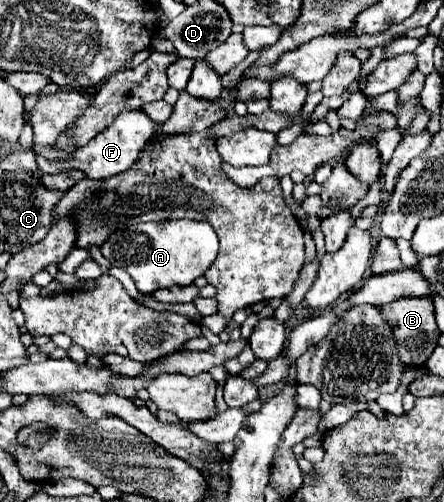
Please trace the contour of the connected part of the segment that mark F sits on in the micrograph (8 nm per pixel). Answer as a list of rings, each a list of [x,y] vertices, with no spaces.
[[[125,111],[125,113],[119,113],[115,121],[109,127],[105,127],[95,139],[91,139],[85,147],[73,151],[73,155],[69,155],[67,161],[59,163],[59,161],[49,161],[45,157],[37,157],[37,165],[43,173],[63,173],[69,169],[79,169],[89,179],[107,179],[111,175],[127,171],[135,163],[137,153],[153,137],[155,129],[157,125],[149,117],[145,117],[143,111]]]

